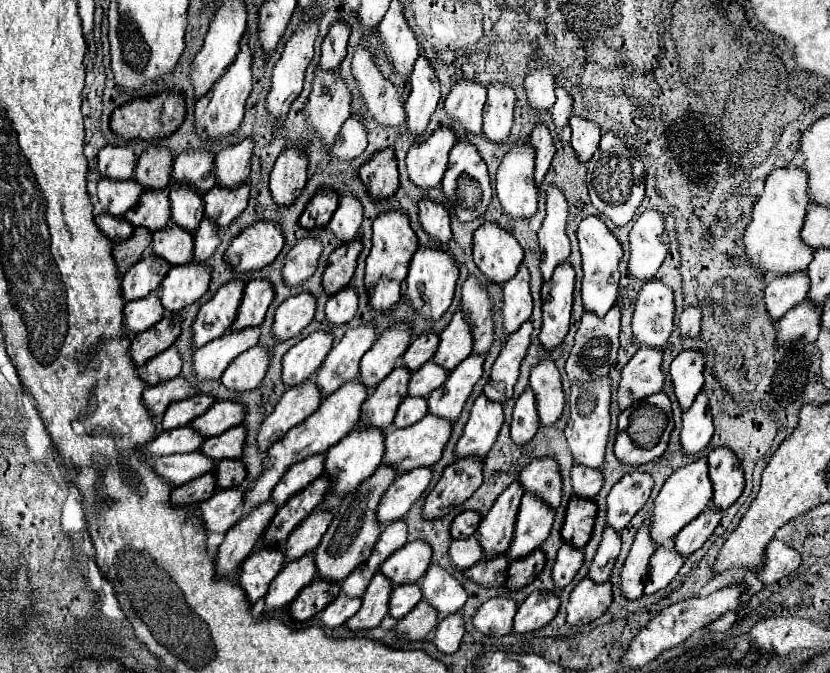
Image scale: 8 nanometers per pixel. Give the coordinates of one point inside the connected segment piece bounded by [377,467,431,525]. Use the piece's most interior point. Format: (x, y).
(406, 489)

